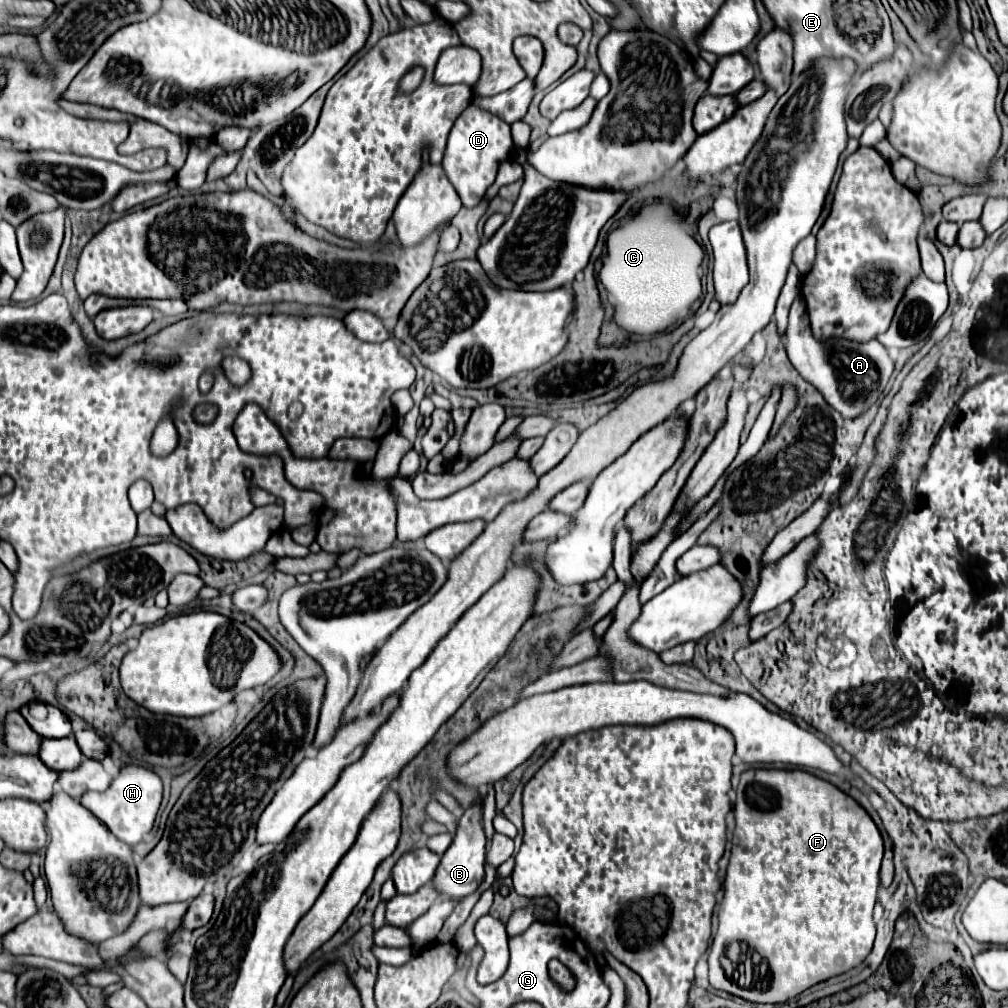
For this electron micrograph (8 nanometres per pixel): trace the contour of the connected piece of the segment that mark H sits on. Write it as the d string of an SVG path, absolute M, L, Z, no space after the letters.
M125 765L121 767L119 775L113 779L113 783L105 791L85 793L81 797L81 803L95 817L99 817L117 839L121 839L127 845L137 845L143 839L143 835L147 835L153 829L153 823L161 805L161 795L163 795L163 785L159 775L139 765Z

